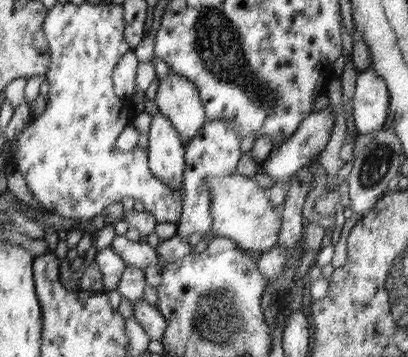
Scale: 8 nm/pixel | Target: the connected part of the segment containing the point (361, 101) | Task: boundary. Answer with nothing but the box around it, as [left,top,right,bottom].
[353,68,388,135]

